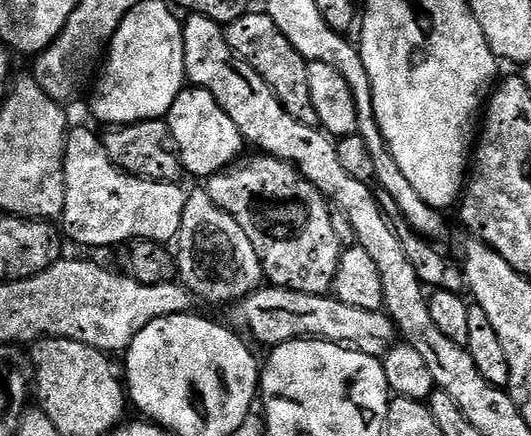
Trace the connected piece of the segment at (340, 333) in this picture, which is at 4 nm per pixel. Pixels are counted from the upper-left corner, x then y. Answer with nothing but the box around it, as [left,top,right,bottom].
[234,287,397,358]

